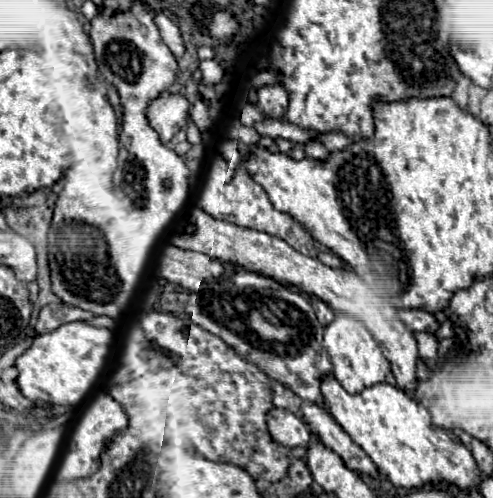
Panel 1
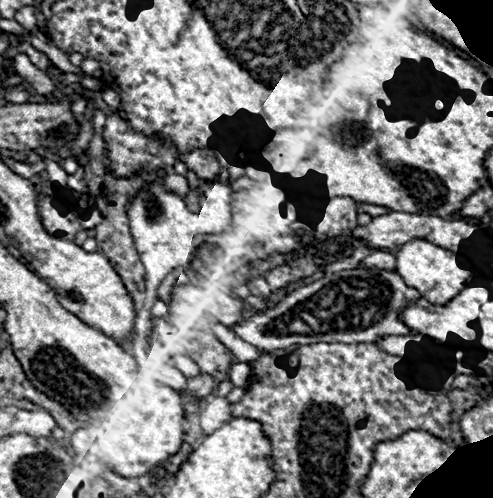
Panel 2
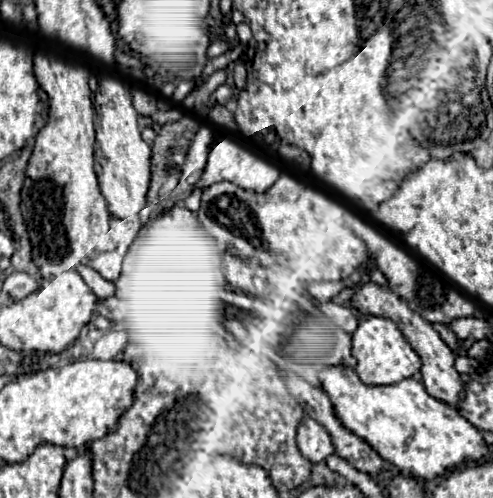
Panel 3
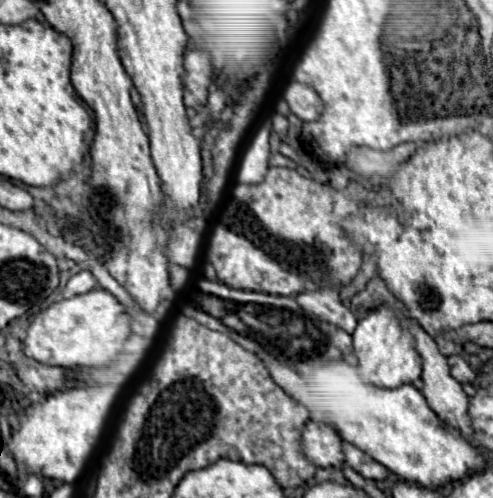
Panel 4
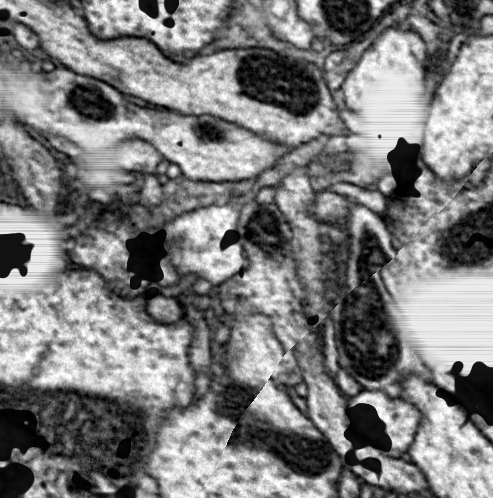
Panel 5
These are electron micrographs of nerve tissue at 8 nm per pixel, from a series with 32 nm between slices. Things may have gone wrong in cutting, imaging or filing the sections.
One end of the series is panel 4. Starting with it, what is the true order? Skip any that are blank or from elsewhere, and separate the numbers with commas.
4, 3, 2, 5, 1

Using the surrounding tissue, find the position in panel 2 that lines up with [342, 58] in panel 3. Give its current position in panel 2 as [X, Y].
[182, 16]

